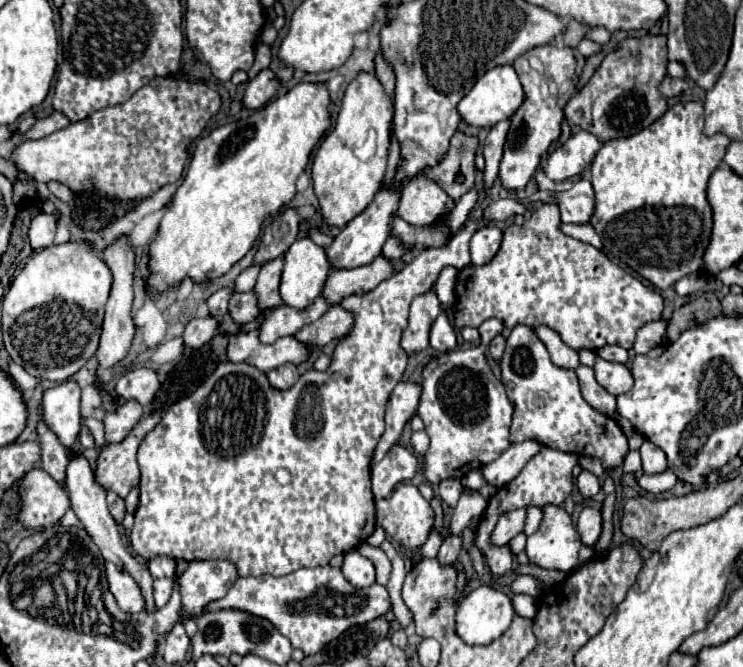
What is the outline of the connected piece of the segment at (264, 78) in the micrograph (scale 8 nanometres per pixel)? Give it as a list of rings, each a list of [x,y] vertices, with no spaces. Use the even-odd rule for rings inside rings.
[[[262,70],[254,80],[248,82],[248,86],[244,90],[244,98],[242,98],[244,108],[248,108],[248,110],[262,108],[268,100],[274,98],[278,88],[280,88],[280,82],[274,76],[274,72],[272,70]]]

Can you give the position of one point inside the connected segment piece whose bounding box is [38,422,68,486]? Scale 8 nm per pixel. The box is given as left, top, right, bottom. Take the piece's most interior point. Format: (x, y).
(54, 460)

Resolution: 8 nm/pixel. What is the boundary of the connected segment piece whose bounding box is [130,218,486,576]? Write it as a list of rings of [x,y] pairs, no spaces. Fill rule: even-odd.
[[[484,218],[468,220],[466,226],[448,240],[446,246],[442,248],[430,248],[422,250],[412,262],[408,262],[400,272],[390,276],[388,280],[380,282],[372,292],[366,292],[362,296],[348,296],[342,300],[342,308],[354,314],[354,324],[350,332],[338,342],[334,348],[332,362],[326,372],[318,370],[308,370],[300,376],[300,380],[290,388],[290,390],[276,390],[264,372],[256,370],[254,366],[248,364],[234,364],[234,362],[224,362],[218,364],[218,368],[212,372],[212,376],[196,388],[194,394],[188,398],[172,404],[162,420],[156,424],[156,428],[142,440],[138,448],[138,466],[140,466],[140,504],[136,510],[136,522],[130,532],[130,544],[132,550],[142,556],[146,562],[156,558],[156,556],[168,556],[174,560],[230,560],[238,576],[262,576],[262,574],[272,574],[272,576],[284,576],[290,574],[298,568],[316,568],[316,566],[326,566],[332,556],[336,554],[346,554],[350,550],[356,550],[376,528],[376,516],[374,516],[374,496],[370,490],[370,460],[374,454],[374,448],[384,434],[384,412],[388,398],[394,390],[394,386],[400,382],[408,354],[400,348],[400,336],[408,324],[408,308],[414,296],[420,296],[428,290],[432,290],[440,270],[444,266],[454,266],[462,270],[464,266],[470,264],[470,252],[468,252],[468,242],[472,234],[484,226]]]

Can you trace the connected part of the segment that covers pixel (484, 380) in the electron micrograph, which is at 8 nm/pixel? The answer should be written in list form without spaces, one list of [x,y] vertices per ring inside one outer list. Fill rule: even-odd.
[[[484,344],[468,350],[452,350],[430,360],[428,366],[424,368],[422,398],[418,406],[418,416],[422,418],[426,426],[426,434],[430,438],[430,448],[424,454],[424,466],[422,466],[424,478],[430,484],[440,484],[440,480],[452,478],[452,470],[474,470],[494,462],[510,446],[508,428],[510,428],[512,412],[514,408],[504,392],[502,382],[494,378],[486,362]]]

